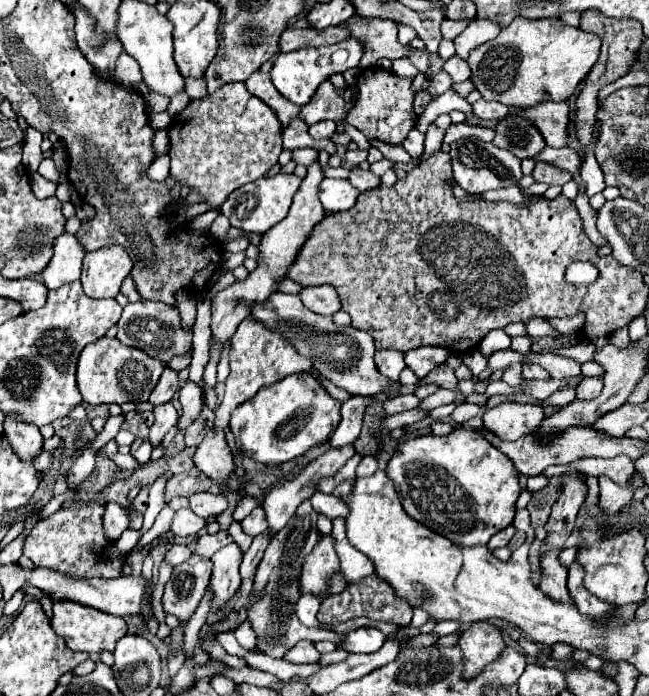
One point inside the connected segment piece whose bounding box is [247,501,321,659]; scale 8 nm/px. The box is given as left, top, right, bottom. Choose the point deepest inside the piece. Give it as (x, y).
(272, 615)

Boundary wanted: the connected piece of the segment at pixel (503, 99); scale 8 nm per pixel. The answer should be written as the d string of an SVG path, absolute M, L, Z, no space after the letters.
M515 19L495 39L477 47L467 63L483 99L523 109L541 101L567 101L597 61L599 47L597 35L569 27L561 19Z

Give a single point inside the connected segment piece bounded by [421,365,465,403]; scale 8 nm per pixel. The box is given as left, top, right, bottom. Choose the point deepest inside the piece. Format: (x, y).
(443, 376)

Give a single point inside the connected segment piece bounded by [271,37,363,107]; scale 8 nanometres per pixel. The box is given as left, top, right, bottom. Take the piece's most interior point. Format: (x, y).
(297, 74)

